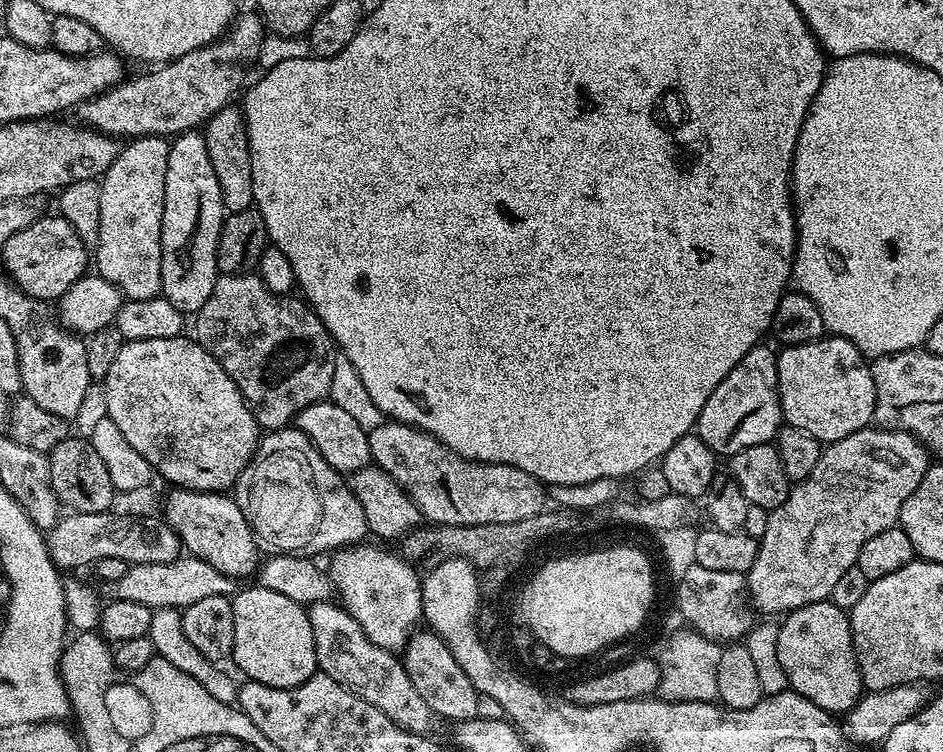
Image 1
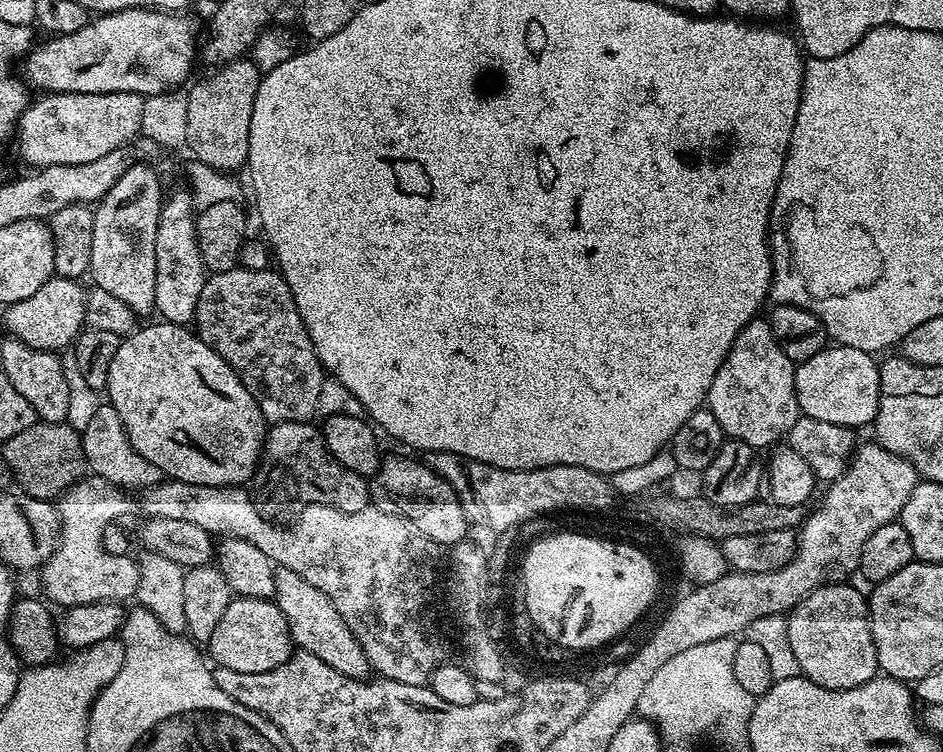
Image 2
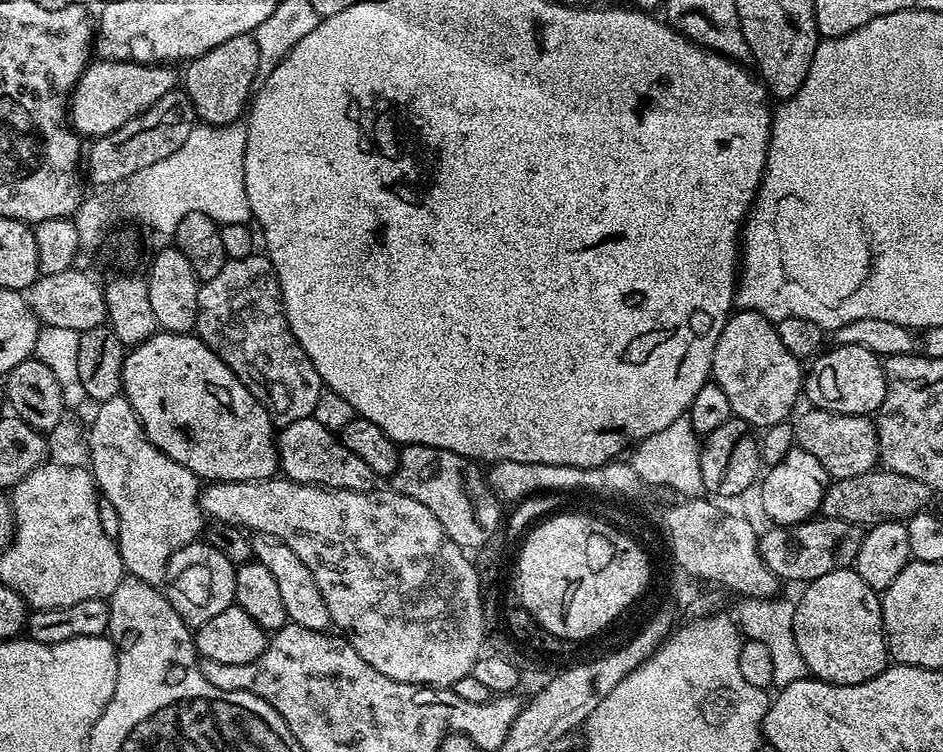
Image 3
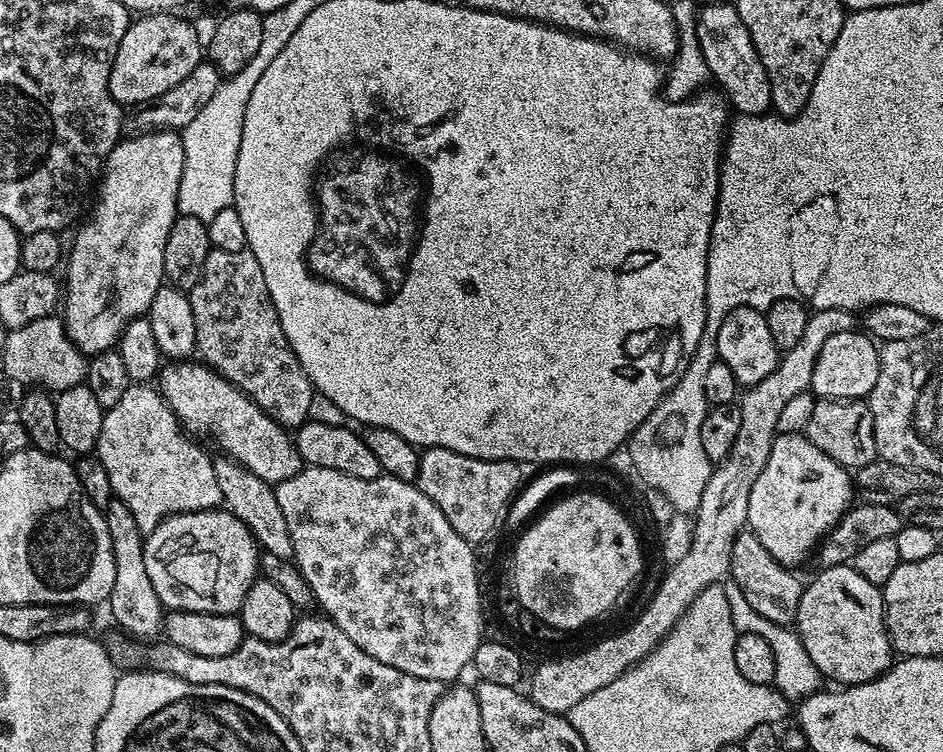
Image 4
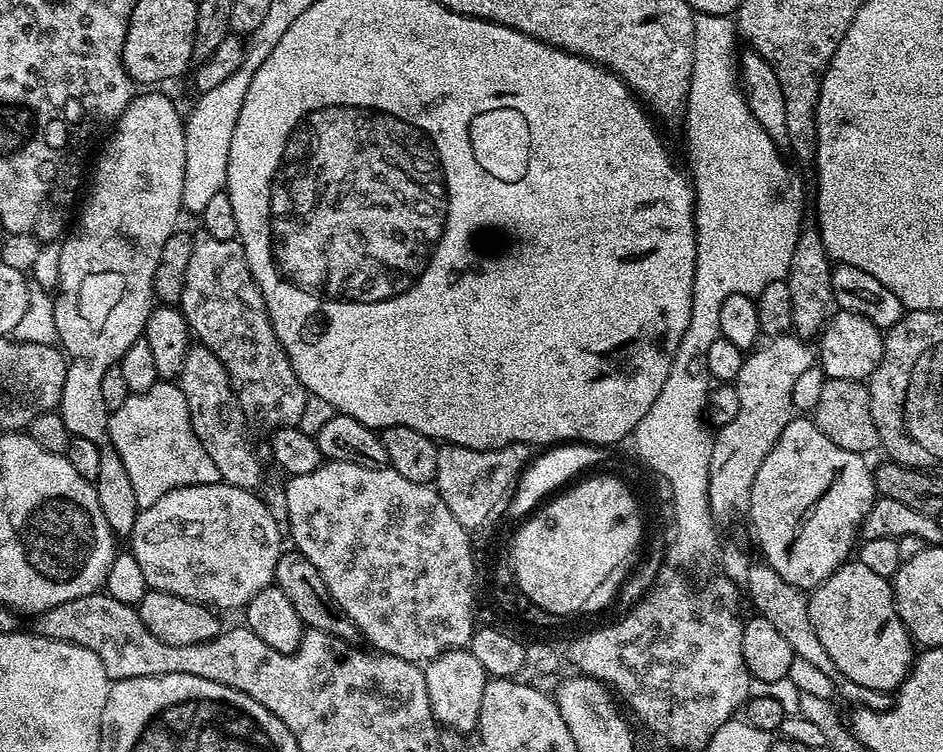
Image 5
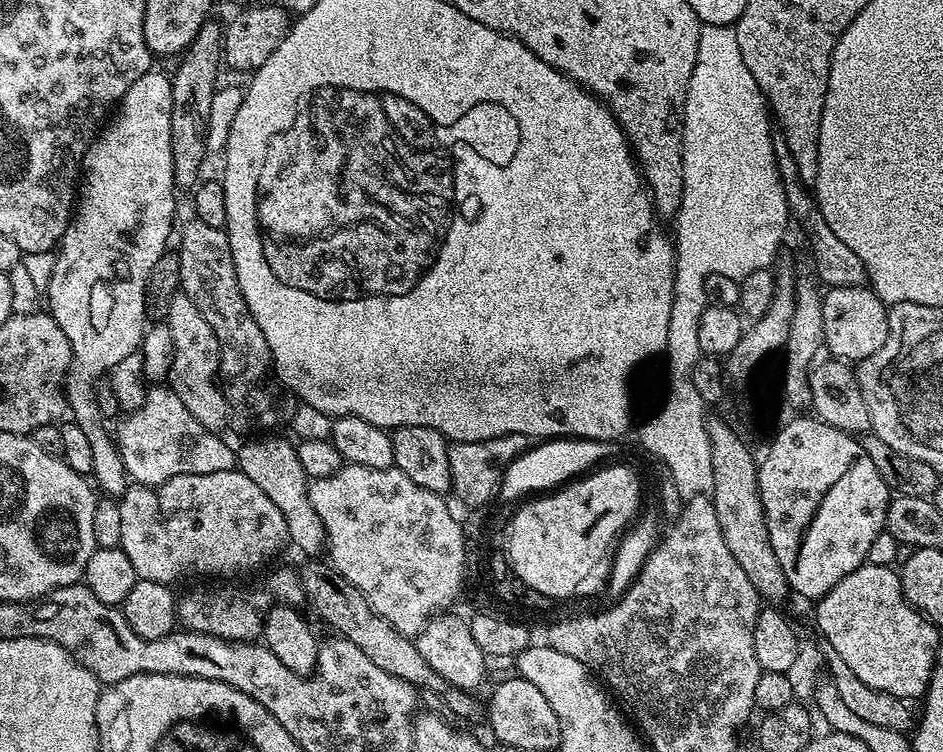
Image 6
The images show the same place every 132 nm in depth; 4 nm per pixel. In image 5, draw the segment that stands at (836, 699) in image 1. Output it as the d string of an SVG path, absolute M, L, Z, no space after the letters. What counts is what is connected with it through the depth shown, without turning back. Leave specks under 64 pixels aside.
M845 562L823 584L811 589L808 609L818 642L826 646L826 654L846 678L879 692L899 689L912 670L914 641L896 609L889 577L874 574L858 562Z

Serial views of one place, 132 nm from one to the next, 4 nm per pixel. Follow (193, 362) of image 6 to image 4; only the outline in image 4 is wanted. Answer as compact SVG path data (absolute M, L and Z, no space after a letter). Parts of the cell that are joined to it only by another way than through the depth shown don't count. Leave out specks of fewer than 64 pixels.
M223 454L213 459L212 465L214 474L218 474L218 490L222 490L223 507L233 512L252 531L252 536L264 552L277 555L280 559L289 559L292 556L292 543L286 518L282 518L282 506L278 506L275 487Z

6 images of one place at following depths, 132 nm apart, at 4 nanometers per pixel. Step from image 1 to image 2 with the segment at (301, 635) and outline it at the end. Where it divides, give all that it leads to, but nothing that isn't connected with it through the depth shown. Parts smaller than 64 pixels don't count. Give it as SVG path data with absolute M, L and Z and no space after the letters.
M236 596L226 606L226 614L214 628L214 634L206 641L206 652L221 668L242 670L242 674L262 674L262 670L274 670L292 656L294 645L282 610L275 599L259 600Z

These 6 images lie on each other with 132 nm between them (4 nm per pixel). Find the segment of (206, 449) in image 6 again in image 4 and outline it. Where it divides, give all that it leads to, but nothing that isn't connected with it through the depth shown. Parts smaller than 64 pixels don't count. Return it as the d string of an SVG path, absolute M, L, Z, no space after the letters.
M129 386L118 401L118 406L105 411L95 451L100 452L100 464L108 475L111 495L130 506L140 532L153 532L164 521L164 517L171 516L173 512L201 512L221 503L222 490L218 490L218 474L214 474L213 457L207 456L195 443L199 444L180 427L180 419L173 414L155 387Z

